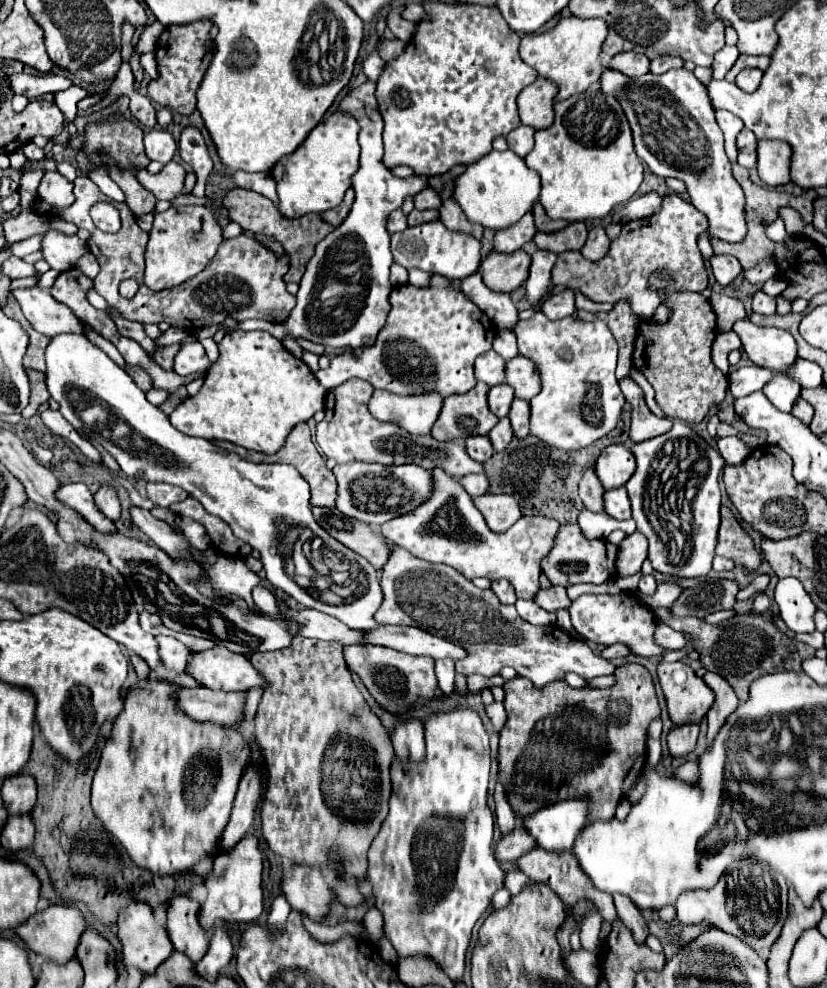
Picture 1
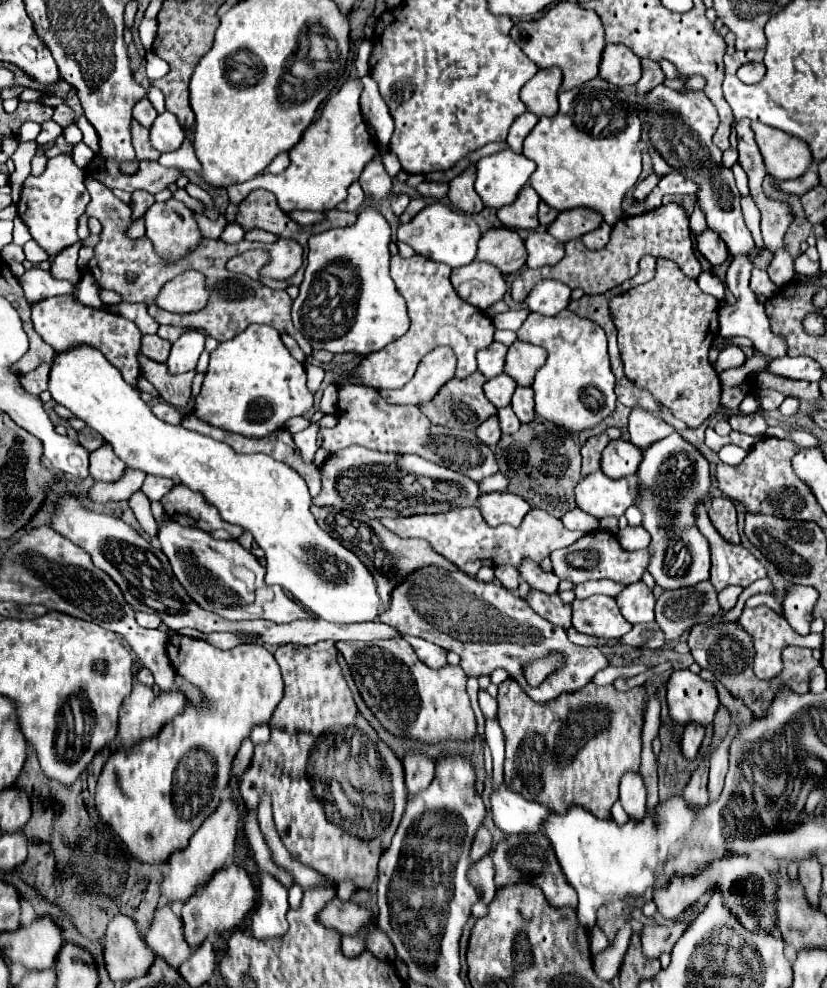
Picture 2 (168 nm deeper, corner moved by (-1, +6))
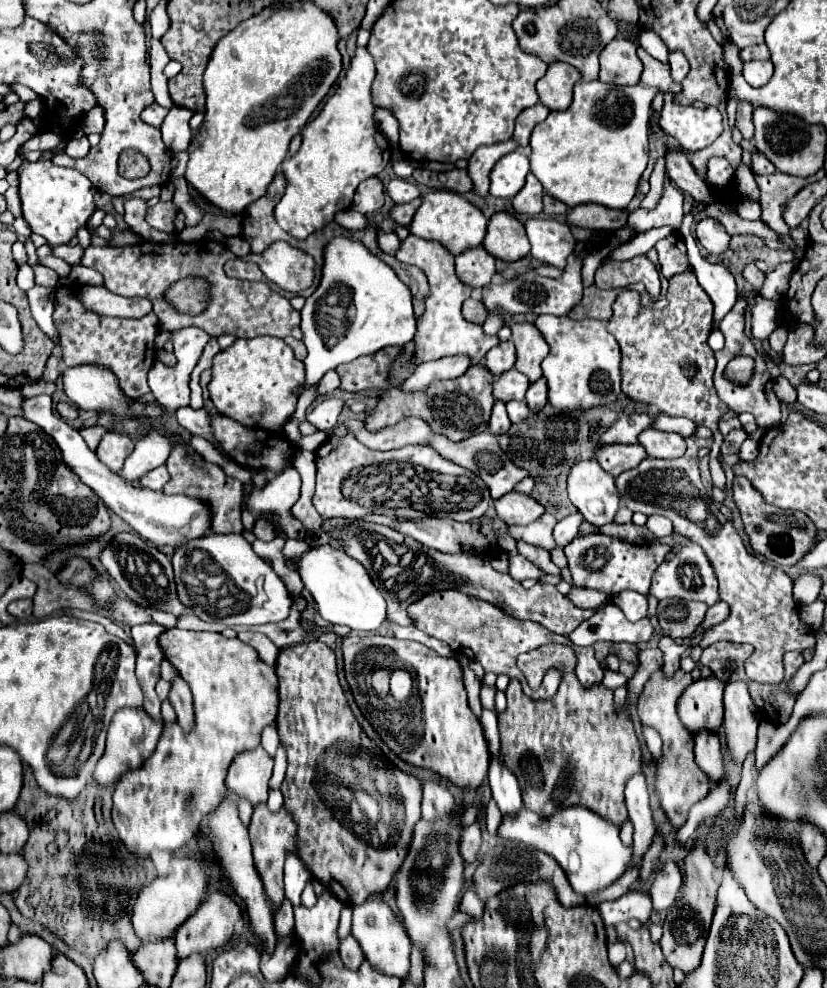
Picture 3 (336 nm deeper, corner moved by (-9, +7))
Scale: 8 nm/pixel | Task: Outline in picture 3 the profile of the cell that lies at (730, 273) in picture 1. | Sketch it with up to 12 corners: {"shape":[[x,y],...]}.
{"shape":[[703,218],[695,226],[697,242],[709,254],[729,248],[721,222]]}

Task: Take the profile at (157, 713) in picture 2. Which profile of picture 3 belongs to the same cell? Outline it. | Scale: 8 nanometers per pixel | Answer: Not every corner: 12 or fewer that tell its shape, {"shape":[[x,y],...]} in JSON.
{"shape":[[143,708],[113,716],[91,778],[113,786],[155,750],[163,724]]}

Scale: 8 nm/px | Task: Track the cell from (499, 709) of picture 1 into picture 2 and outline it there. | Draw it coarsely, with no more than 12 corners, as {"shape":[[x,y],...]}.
{"shape":[[479,691],[479,705],[485,719],[497,717],[497,701]]}

